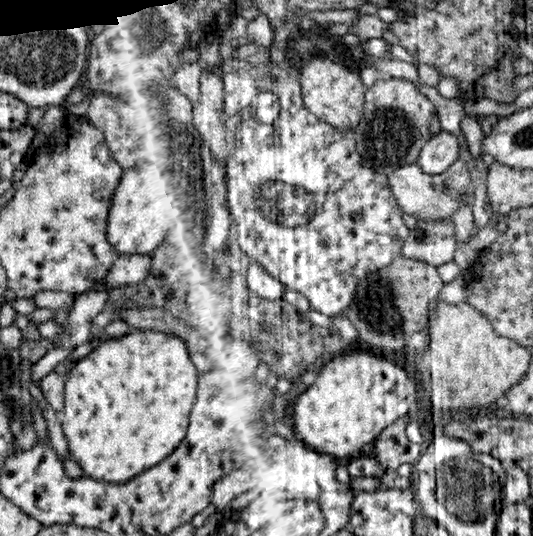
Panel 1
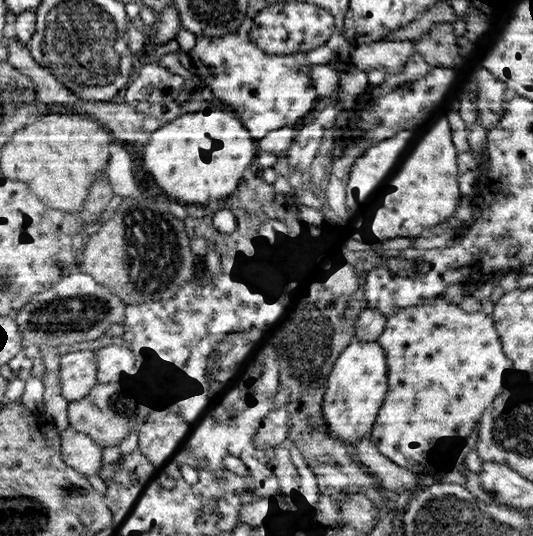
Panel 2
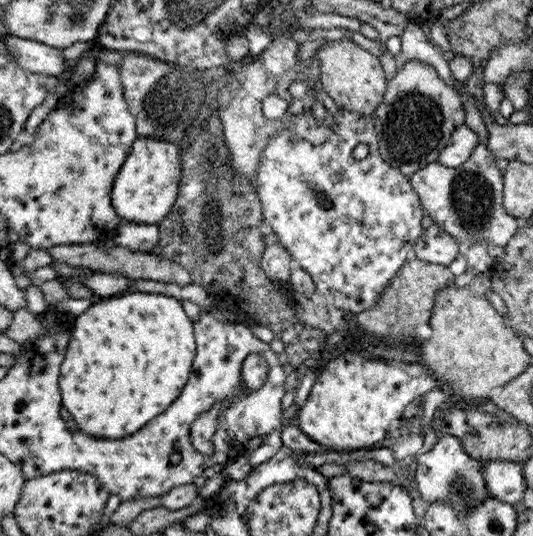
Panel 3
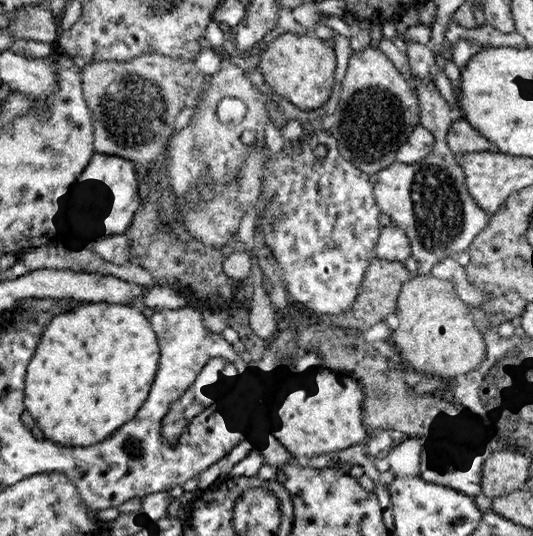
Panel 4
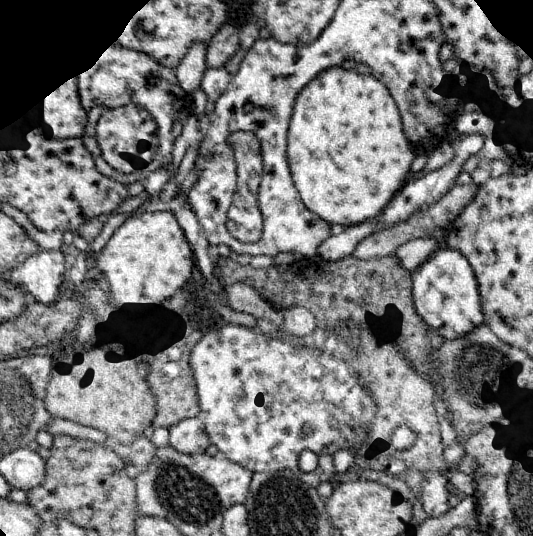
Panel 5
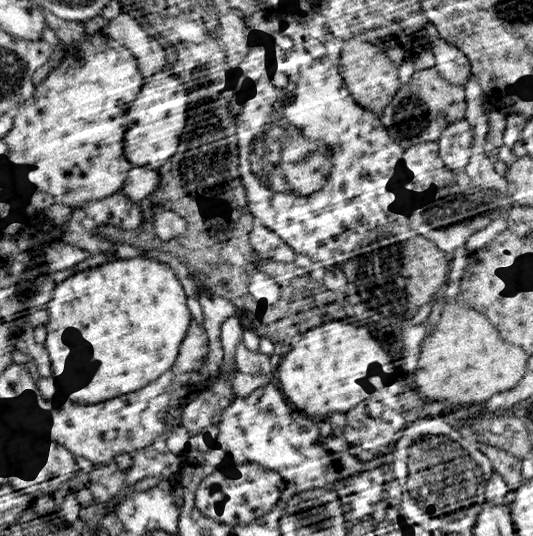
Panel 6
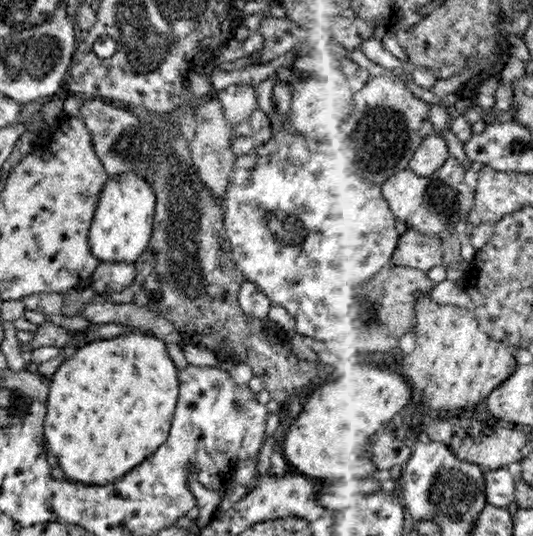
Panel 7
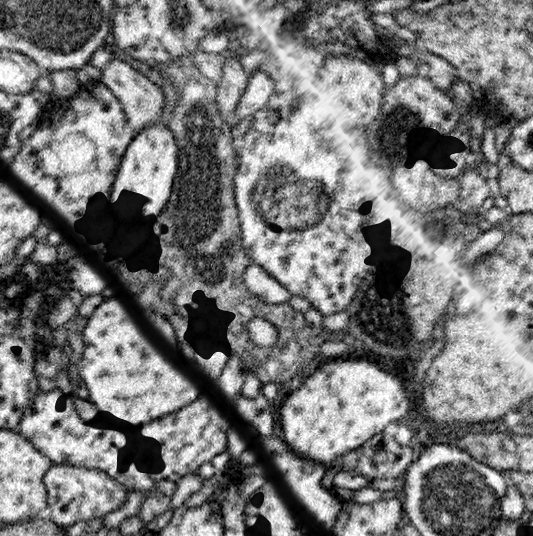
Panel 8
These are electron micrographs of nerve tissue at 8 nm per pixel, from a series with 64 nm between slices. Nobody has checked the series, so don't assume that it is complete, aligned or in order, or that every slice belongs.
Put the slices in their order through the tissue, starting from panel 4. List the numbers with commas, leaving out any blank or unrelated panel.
4, 5, 3, 7, 1, 8, 6, 2

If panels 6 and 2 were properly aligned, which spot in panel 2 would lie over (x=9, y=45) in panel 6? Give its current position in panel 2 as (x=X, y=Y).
(x=510, y=458)

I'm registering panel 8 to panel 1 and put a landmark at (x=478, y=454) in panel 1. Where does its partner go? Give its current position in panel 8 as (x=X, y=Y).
(x=473, y=465)

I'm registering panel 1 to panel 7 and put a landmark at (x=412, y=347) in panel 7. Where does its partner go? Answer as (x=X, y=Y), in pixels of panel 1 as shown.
(x=423, y=343)

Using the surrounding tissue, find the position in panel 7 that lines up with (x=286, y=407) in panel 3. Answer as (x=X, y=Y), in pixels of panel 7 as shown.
(x=272, y=443)

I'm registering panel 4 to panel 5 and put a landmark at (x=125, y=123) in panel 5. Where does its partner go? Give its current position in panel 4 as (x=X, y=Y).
(x=248, y=528)

